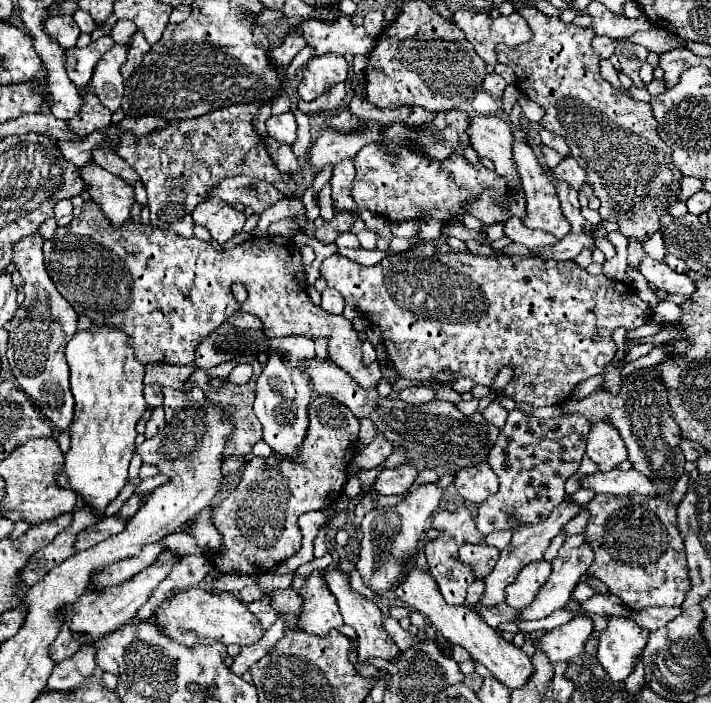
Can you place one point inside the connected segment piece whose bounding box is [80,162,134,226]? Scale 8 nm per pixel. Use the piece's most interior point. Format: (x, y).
(115, 196)

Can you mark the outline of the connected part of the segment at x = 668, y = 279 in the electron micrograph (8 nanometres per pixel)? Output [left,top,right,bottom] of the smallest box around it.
[640,256,694,296]

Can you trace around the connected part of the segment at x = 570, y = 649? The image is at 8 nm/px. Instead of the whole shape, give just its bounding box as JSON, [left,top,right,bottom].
[538,616,592,662]

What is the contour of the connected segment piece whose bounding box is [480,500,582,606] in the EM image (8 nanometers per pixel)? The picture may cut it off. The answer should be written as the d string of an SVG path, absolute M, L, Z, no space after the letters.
M564 500L560 506L556 506L556 508L550 512L550 516L548 516L544 522L540 522L540 524L536 524L536 526L522 526L522 528L514 530L514 536L512 536L510 544L500 552L500 558L498 558L494 570L492 570L492 572L486 576L486 580L484 580L484 582L486 582L486 594L484 594L484 598L480 600L480 604L494 606L494 604L504 602L504 600L506 600L504 590L506 590L508 584L512 584L512 580L516 578L516 574L520 572L520 568L524 568L524 566L530 564L530 562L542 560L542 552L548 548L550 540L552 540L580 510L582 510L580 504L572 504L570 500Z

